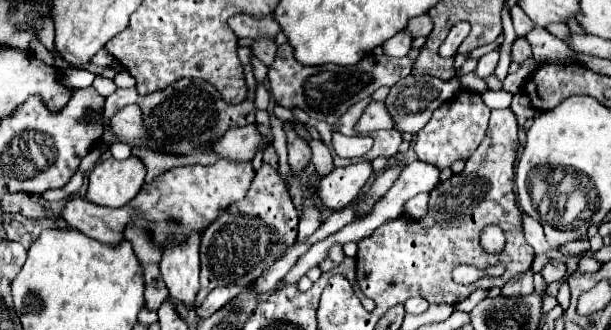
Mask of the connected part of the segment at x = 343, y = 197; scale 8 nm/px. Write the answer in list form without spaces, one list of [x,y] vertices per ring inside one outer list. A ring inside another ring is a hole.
[[[369,160],[345,168],[335,168],[319,184],[321,204],[331,210],[345,208],[359,194],[359,190],[365,186],[371,174],[373,174],[373,166]]]

